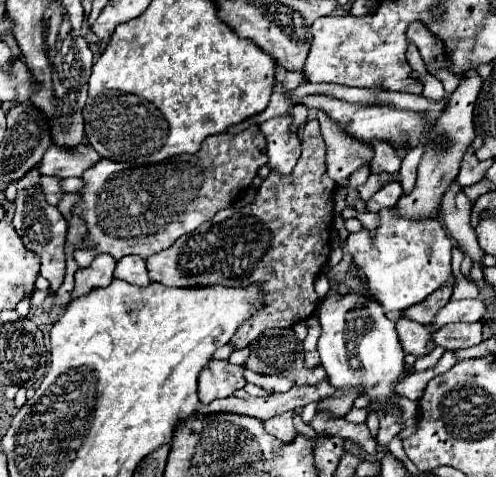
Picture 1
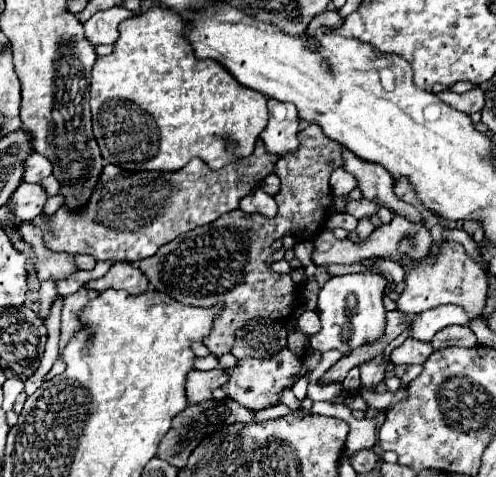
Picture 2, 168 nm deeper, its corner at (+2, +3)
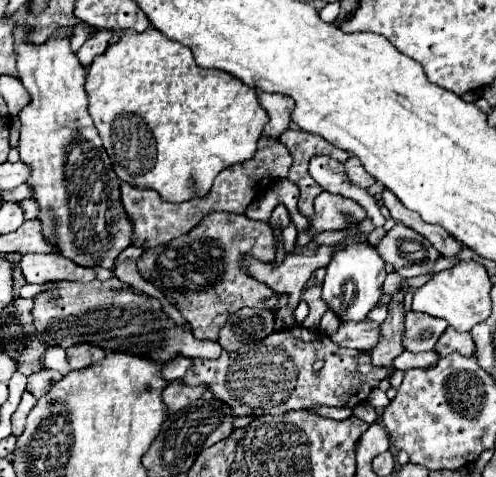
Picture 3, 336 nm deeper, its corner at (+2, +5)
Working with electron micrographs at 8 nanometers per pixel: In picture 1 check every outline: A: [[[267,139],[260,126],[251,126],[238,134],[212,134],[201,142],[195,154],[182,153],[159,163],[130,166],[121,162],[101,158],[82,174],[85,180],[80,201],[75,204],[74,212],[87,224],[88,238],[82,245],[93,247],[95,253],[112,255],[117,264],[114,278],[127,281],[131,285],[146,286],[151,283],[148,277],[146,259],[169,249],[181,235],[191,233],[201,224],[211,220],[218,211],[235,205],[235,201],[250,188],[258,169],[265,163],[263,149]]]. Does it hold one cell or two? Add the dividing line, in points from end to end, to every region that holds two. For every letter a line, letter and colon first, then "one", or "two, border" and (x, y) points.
A: two, border (117, 260), (124, 254), (135, 254), (145, 260)

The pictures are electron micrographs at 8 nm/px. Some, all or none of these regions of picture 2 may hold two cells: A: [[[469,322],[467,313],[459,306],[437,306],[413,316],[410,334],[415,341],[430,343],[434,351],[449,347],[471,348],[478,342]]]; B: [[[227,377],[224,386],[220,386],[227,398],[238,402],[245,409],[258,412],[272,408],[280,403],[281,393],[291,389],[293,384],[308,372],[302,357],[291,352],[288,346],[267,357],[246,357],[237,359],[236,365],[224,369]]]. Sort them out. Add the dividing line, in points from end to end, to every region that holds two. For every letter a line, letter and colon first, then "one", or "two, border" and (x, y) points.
A: two, border (467, 325), (447, 325), (440, 329), (430, 339), (430, 342)
B: one

